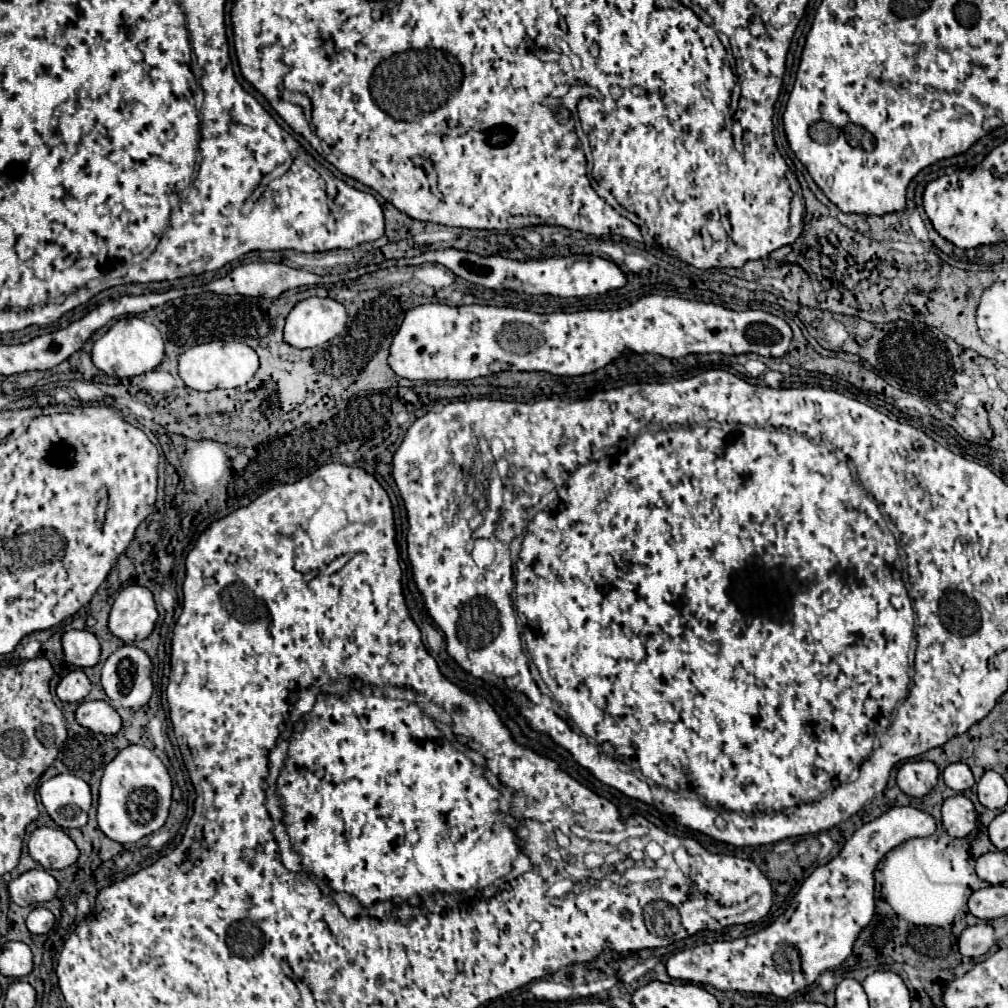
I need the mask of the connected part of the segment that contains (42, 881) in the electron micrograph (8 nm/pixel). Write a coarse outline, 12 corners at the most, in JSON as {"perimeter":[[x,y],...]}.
{"perimeter":[[28,870],[10,882],[18,906],[56,896],[58,882],[46,870]]}

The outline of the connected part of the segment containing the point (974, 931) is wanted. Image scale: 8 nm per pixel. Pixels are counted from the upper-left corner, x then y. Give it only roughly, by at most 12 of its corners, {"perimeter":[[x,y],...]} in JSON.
{"perimeter":[[990,924],[968,926],[958,936],[960,954],[984,956],[994,944]]}

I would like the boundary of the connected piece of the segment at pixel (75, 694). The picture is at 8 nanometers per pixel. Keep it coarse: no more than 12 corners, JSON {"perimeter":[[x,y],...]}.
{"perimeter":[[82,670],[68,672],[56,688],[62,702],[82,702],[90,680]]}

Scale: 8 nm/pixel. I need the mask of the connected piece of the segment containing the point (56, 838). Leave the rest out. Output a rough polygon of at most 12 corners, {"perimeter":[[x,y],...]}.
{"perimeter":[[36,828],[30,856],[46,870],[78,860],[74,840],[58,828]]}

